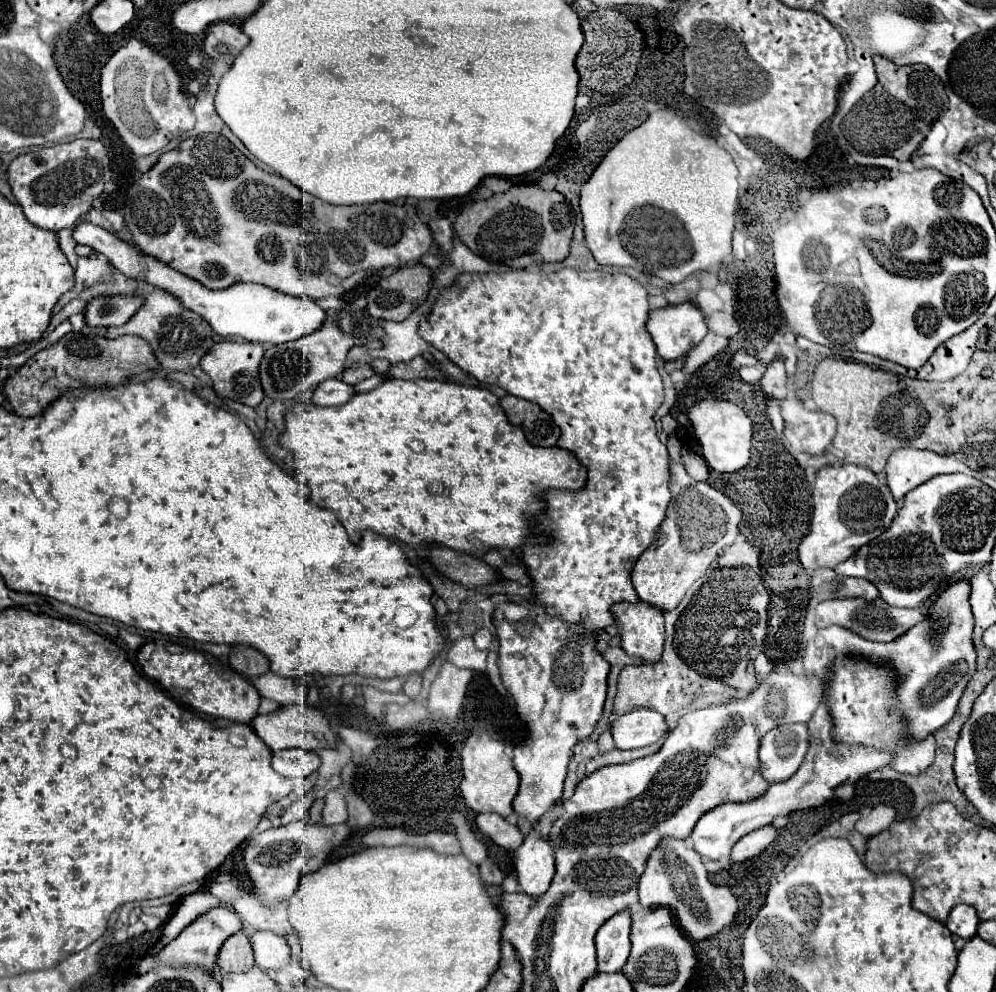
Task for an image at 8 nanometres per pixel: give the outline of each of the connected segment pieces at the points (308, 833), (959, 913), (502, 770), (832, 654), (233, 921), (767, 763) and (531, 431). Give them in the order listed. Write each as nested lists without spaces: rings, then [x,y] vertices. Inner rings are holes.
[[[296,821],[282,825],[278,829],[268,829],[264,833],[254,835],[248,841],[244,851],[244,861],[248,875],[254,883],[254,893],[262,893],[262,901],[266,905],[276,905],[282,899],[290,897],[300,883],[300,873],[306,869],[320,869],[330,851],[338,847],[350,835],[350,827],[346,823],[340,825],[308,825],[306,821]]]
[[[958,905],[950,911],[950,917],[946,921],[946,927],[962,937],[962,939],[972,939],[976,935],[976,929],[980,925],[980,919],[978,919],[978,913],[974,907],[970,905]]]
[[[476,731],[466,739],[462,749],[462,773],[464,779],[460,783],[462,797],[466,805],[476,813],[498,813],[508,817],[512,809],[512,801],[518,793],[520,775],[512,765],[512,759],[504,753],[504,743],[494,739],[488,731]]]
[[[952,581],[944,591],[928,601],[926,619],[918,621],[910,631],[890,643],[866,641],[856,633],[850,633],[848,629],[836,625],[820,629],[806,649],[806,675],[816,675],[822,679],[822,683],[826,683],[836,657],[868,657],[870,661],[892,667],[898,683],[892,697],[894,705],[890,707],[890,713],[904,721],[906,735],[910,739],[926,739],[954,717],[964,687],[976,671],[976,649],[972,643],[974,617],[968,601],[970,591],[970,581]]]
[[[210,909],[208,913],[200,915],[192,925],[188,925],[172,943],[168,943],[158,955],[148,954],[144,958],[140,959],[137,963],[136,970],[138,973],[146,973],[150,971],[154,965],[202,965],[204,969],[214,969],[216,965],[216,955],[222,947],[222,943],[234,935],[242,931],[242,925],[240,925],[240,919],[236,915],[236,911],[228,911],[228,909]]]
[[[780,725],[770,731],[760,745],[760,771],[766,781],[786,781],[792,777],[804,761],[810,747],[810,735],[806,725]]]
[[[504,395],[500,399],[500,405],[508,417],[508,421],[516,427],[522,427],[528,443],[540,445],[540,447],[554,447],[560,433],[558,427],[552,425],[552,419],[548,413],[544,413],[536,403]]]

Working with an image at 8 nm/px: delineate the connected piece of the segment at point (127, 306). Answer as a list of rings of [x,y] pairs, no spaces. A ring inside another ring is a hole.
[[[106,295],[88,301],[84,317],[90,327],[120,327],[142,307],[142,297],[132,295]]]

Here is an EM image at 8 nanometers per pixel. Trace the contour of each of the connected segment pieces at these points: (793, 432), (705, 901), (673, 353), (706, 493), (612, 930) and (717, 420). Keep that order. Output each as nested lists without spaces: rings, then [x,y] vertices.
[[[798,399],[782,401],[782,417],[784,437],[796,451],[822,455],[830,449],[836,435],[834,417],[822,411],[808,411]]]
[[[666,837],[650,853],[646,869],[640,877],[640,903],[642,907],[662,907],[670,905],[678,919],[678,925],[692,941],[702,941],[716,935],[726,927],[736,911],[738,903],[728,887],[716,887],[708,881],[708,873],[702,865],[700,855],[688,847],[686,841]]]
[[[694,303],[670,305],[650,313],[648,331],[664,361],[684,359],[708,333],[702,311]]]
[[[675,435],[668,438],[668,453],[672,457],[670,467],[672,501],[668,505],[666,519],[660,527],[654,545],[646,553],[642,553],[642,557],[636,561],[632,569],[632,585],[638,597],[644,603],[650,603],[664,611],[676,609],[686,591],[690,589],[690,585],[706,573],[710,563],[716,559],[718,551],[734,543],[742,519],[742,511],[728,497],[724,497],[724,493],[716,491],[708,483],[694,481],[682,469],[681,446],[681,441]]]
[[[624,909],[598,929],[595,936],[598,972],[618,973],[626,965],[630,953],[630,925],[632,909]]]
[[[704,399],[688,411],[688,417],[702,445],[702,455],[708,467],[718,473],[732,473],[748,465],[752,447],[752,421],[738,405],[720,399]]]

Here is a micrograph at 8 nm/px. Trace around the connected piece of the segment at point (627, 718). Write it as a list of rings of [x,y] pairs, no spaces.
[[[634,709],[612,723],[612,737],[618,749],[636,749],[656,743],[666,733],[664,717],[654,709]]]

